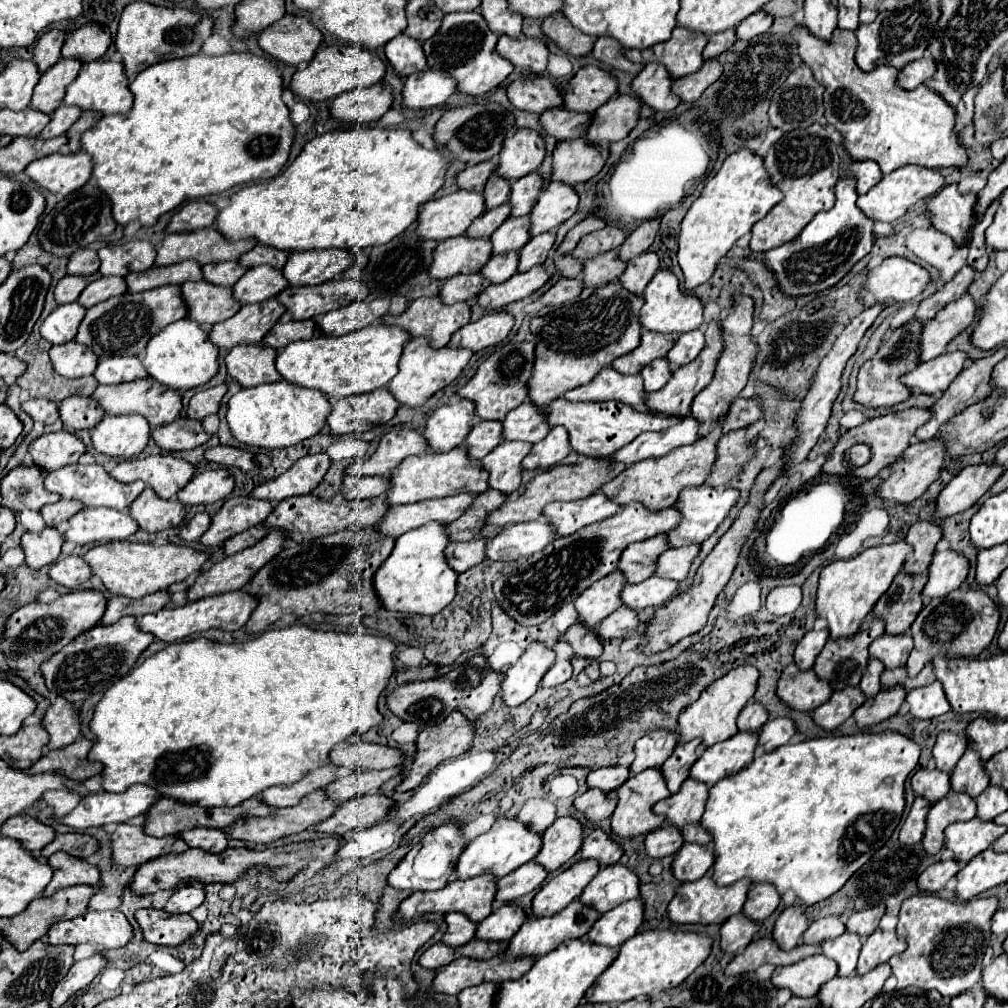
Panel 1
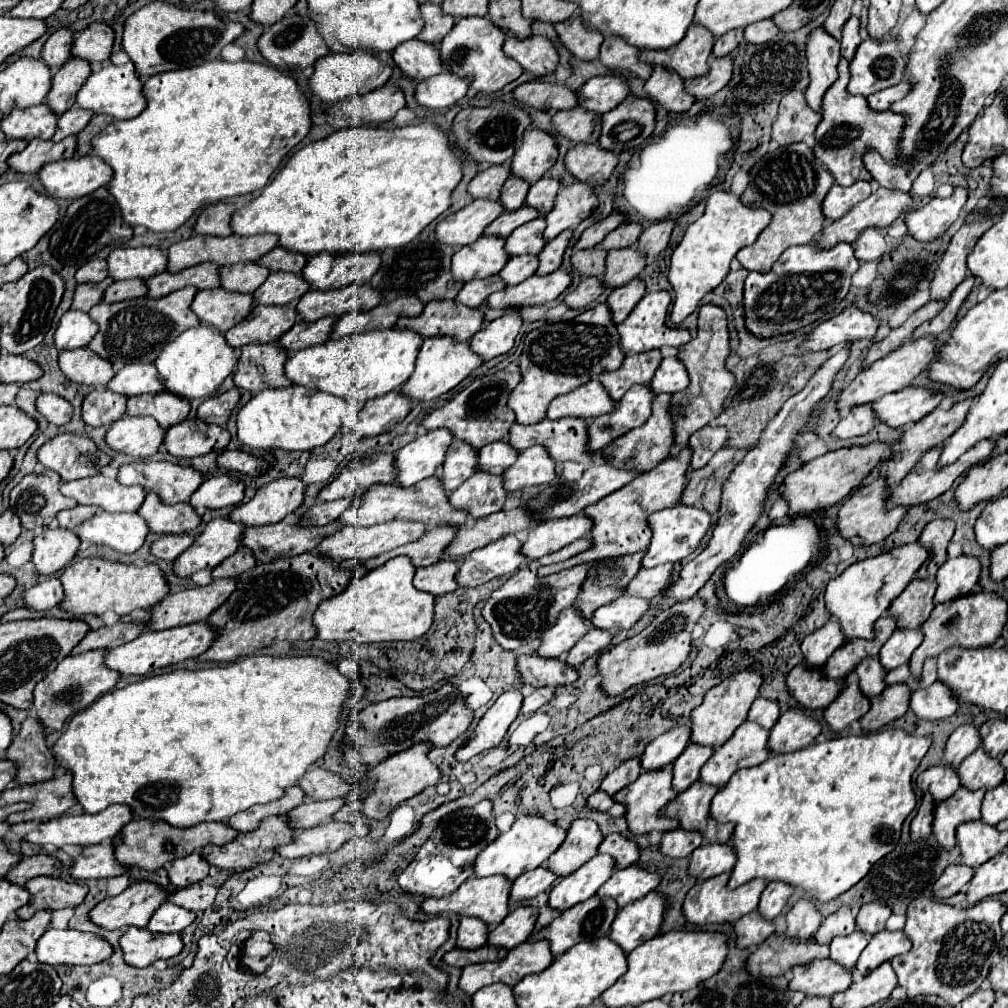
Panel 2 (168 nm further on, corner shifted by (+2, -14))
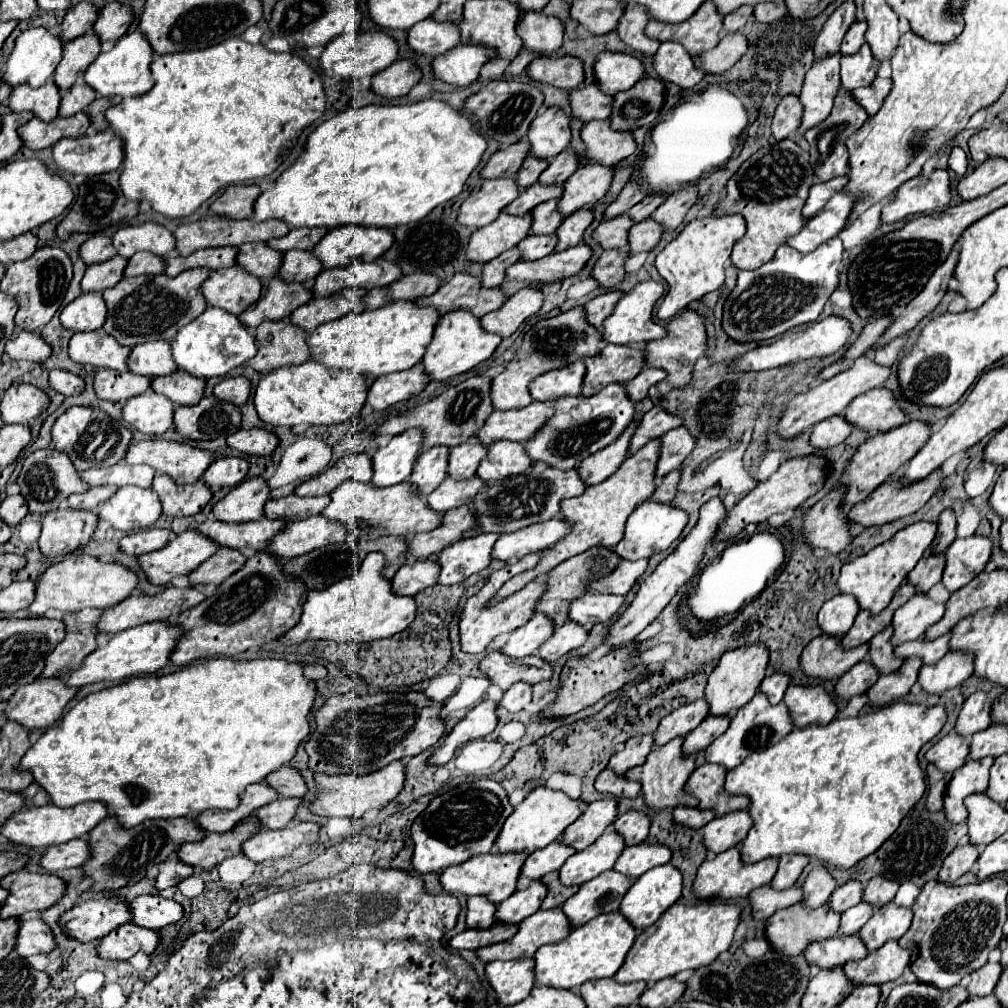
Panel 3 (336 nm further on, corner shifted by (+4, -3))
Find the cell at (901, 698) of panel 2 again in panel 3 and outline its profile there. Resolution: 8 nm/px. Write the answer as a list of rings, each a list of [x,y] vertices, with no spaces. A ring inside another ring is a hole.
[[[906,658],[904,664],[888,676],[880,676],[880,680],[866,692],[868,696],[868,704],[874,708],[882,708],[886,704],[892,704],[894,700],[900,700],[902,696],[906,696],[912,688],[912,684],[916,682],[918,670],[922,666],[920,658]]]

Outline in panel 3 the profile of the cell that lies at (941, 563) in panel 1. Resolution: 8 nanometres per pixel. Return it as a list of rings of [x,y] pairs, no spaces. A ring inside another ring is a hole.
[[[984,536],[956,538],[946,550],[946,568],[942,574],[942,584],[948,592],[954,592],[978,576],[992,552],[992,542]]]

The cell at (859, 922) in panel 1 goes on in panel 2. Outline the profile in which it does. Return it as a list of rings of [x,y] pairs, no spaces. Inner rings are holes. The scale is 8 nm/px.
[[[866,903],[862,905],[856,917],[856,925],[860,931],[866,931],[866,935],[874,935],[876,931],[882,931],[886,927],[890,913],[892,913],[890,907],[882,903]]]

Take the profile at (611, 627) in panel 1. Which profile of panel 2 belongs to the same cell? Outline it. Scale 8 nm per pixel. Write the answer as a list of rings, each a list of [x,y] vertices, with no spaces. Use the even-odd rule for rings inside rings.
[[[590,629],[564,657],[564,663],[570,667],[580,665],[582,661],[586,661],[592,655],[598,655],[598,651],[604,651],[606,647],[610,647],[610,639],[612,633],[608,631],[598,631],[598,629]]]

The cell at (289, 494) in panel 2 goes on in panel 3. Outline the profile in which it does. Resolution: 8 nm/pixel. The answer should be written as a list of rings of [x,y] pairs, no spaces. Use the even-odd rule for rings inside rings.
[[[260,476],[244,480],[232,488],[212,508],[214,516],[222,522],[250,522],[264,516],[264,504],[270,500],[272,488]]]

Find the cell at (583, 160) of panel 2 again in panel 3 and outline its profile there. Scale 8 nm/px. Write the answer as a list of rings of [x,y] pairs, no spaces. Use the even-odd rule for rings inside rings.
[[[588,122],[580,132],[584,144],[584,158],[604,166],[616,166],[620,160],[636,150],[630,132],[614,132],[610,122]]]

